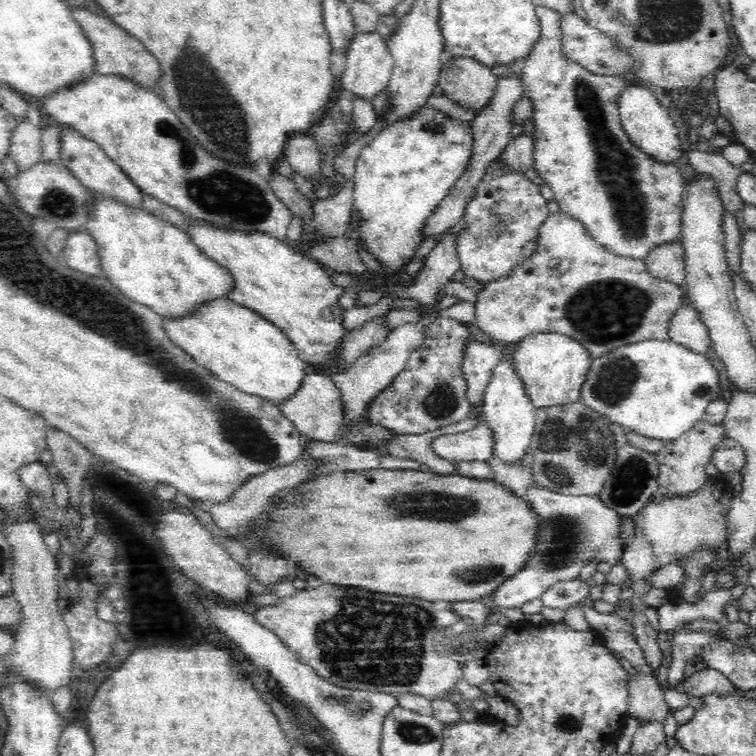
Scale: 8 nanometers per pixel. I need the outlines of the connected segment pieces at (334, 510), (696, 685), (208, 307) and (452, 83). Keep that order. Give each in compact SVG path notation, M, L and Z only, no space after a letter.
M380 467L376 470L356 470L356 472L349 470L342 472L336 469L332 474L320 478L320 480L304 481L300 485L294 486L294 489L284 492L292 492L292 494L288 494L282 502L278 502L276 508L270 508L270 518L276 520L276 524L272 524L268 530L258 530L256 538L264 536L264 542L274 546L288 560L300 562L300 566L306 572L318 576L322 582L356 586L356 588L382 592L382 594L414 596L414 598L424 599L428 602L436 602L436 600L446 600L451 603L464 602L464 600L480 600L484 596L493 594L502 582L506 582L508 578L526 567L530 556L532 556L532 550L537 544L537 535L541 530L541 519L529 507L525 498L519 498L516 491L509 490L498 483L496 479L471 478L459 474L441 475L422 469L390 470Z
M707 666L702 670L692 672L692 675L684 679L681 684L681 690L688 696L701 698L712 693L726 696L738 690L724 674Z
M228 297L206 301L185 317L165 318L164 328L176 346L216 378L278 406L295 395L307 375L305 360L282 329Z
M459 56L450 57L450 60L443 64L438 84L442 87L444 96L458 102L460 106L474 109L478 114L494 96L497 82L498 78L492 74L490 67L474 58Z

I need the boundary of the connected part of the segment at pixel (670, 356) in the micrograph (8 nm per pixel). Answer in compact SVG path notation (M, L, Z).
M670 339L665 341L649 340L635 342L634 344L628 344L626 346L619 346L618 348L611 350L608 354L603 354L602 356L593 359L592 364L590 364L590 370L588 370L586 382L584 382L581 390L581 401L592 410L596 410L596 412L606 416L610 422L622 426L625 432L638 433L648 438L656 438L666 442L680 438L682 434L692 430L696 422L703 420L708 404L710 404L714 398L721 398L720 392L722 392L722 390L719 388L718 384L718 371L716 371L716 368L704 354L694 352L688 347L672 342Z

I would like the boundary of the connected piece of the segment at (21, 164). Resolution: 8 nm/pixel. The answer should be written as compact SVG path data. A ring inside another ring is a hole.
M18 119L16 128L11 136L11 146L9 149L10 156L16 163L18 170L28 170L35 164L42 163L42 146L41 146L41 128L31 124L28 119Z

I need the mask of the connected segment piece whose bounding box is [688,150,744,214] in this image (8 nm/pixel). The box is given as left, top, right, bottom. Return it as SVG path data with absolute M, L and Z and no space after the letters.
M700 151L688 152L689 162L695 173L704 173L714 181L718 195L725 211L736 213L743 209L744 202L737 192L737 178L741 175L739 167L729 163L722 155L702 153Z

